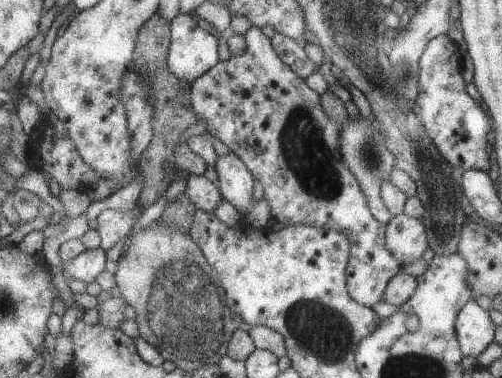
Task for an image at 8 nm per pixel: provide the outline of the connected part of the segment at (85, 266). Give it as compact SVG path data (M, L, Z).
M101 248L85 250L71 262L63 262L66 279L83 280L87 285L92 284L103 271L106 271L107 253Z

